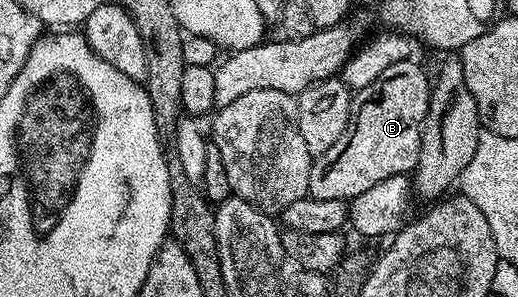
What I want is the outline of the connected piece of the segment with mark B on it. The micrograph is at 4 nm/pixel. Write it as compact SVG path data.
M405 61L398 65L390 65L385 69L378 81L366 85L355 92L352 101L352 115L348 118L346 129L324 155L313 162L310 169L309 196L313 199L343 199L350 201L370 185L378 185L378 181L386 181L386 177L408 175L415 172L418 153L420 152L420 133L424 129L424 118L428 115L428 102L432 96L430 75L413 61Z

